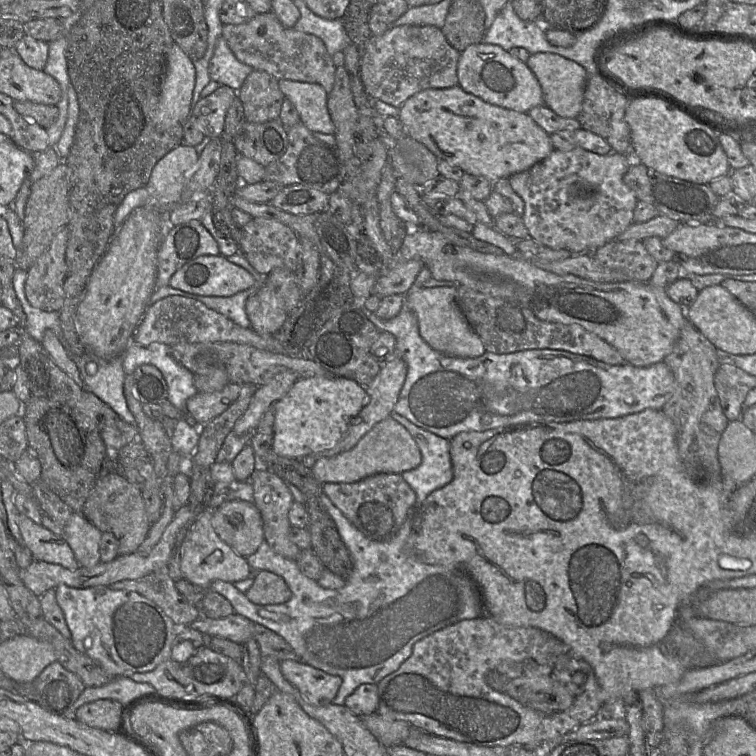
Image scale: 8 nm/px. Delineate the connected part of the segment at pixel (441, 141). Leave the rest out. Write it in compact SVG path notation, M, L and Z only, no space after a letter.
M459 85L426 89L409 97L399 109L398 118L407 136L425 145L438 159L461 168L464 173L484 176L491 182L526 171L554 150L547 134L527 113L521 113L485 102L464 91Z

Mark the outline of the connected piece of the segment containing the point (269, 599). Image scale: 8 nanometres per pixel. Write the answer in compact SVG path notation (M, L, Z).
M259 571L245 596L257 605L283 604L290 600L292 592L285 580L270 571Z

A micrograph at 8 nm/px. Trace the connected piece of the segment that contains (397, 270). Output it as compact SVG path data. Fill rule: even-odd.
M409 260L392 265L385 274L377 278L373 287L373 295L383 297L407 294L423 267L424 264L420 260Z

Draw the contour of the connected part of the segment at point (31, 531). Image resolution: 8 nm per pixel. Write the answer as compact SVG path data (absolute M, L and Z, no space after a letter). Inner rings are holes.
M21 513L18 514L17 523L22 539L34 560L57 564L70 571L79 568L79 564L63 535L55 535Z

